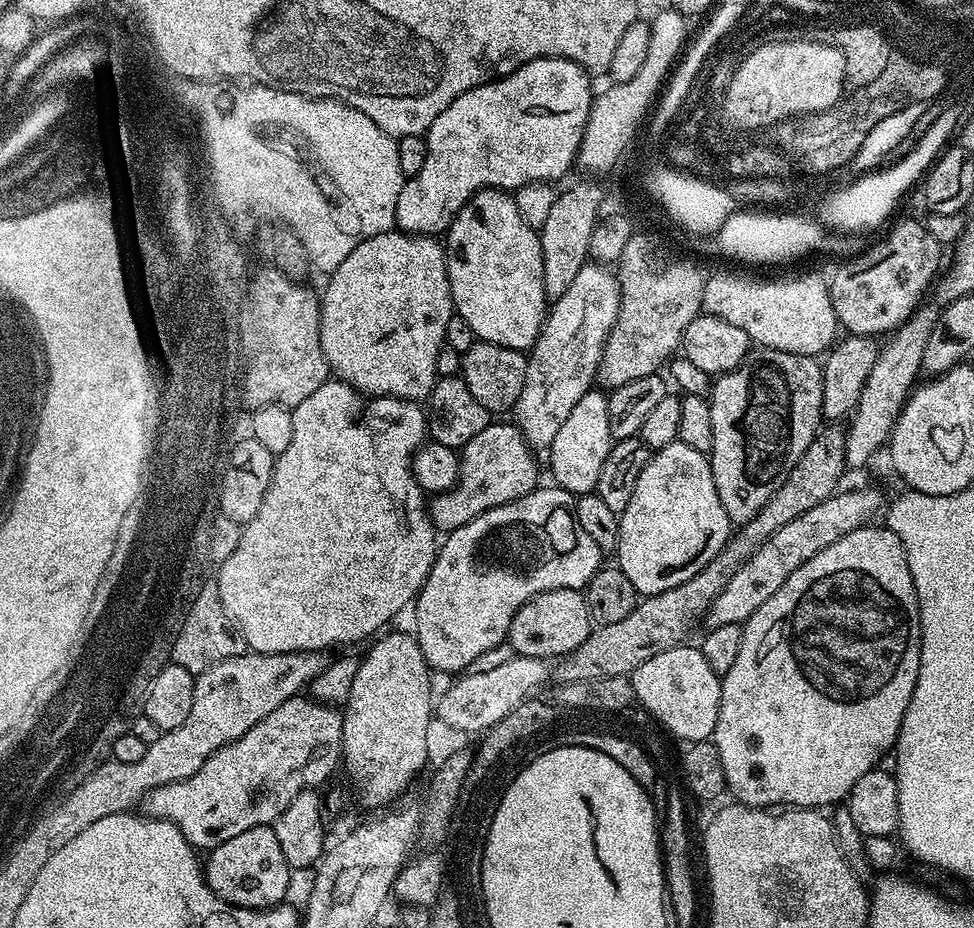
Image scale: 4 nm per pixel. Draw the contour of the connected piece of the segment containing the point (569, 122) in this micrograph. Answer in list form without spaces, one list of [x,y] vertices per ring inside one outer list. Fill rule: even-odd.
[[[540,56],[537,60],[526,62],[522,67],[514,70],[508,76],[502,76],[499,80],[491,80],[488,84],[466,90],[466,94],[454,98],[454,102],[450,102],[450,106],[446,106],[446,110],[442,110],[442,114],[438,114],[438,118],[434,118],[434,122],[428,128],[426,133],[426,139],[428,141],[426,163],[422,165],[422,170],[418,170],[418,174],[409,176],[404,181],[401,193],[398,196],[395,227],[399,231],[410,232],[414,236],[430,236],[436,238],[441,234],[447,233],[448,228],[454,222],[454,218],[462,210],[462,206],[466,206],[468,201],[476,193],[481,192],[483,188],[515,190],[527,184],[538,182],[539,180],[557,182],[556,180],[562,179],[577,163],[583,132],[586,130],[587,119],[590,118],[594,91],[592,92],[592,84],[588,80],[591,80],[589,73],[585,72],[581,64],[575,64],[572,60],[567,60],[561,56]]]

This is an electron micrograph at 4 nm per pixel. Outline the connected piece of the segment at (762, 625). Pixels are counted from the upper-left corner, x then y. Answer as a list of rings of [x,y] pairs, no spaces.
[[[865,526],[838,538],[826,550],[814,554],[810,562],[798,566],[778,591],[770,594],[749,620],[742,627],[742,647],[738,649],[738,659],[734,666],[720,682],[720,709],[714,733],[714,743],[718,750],[718,758],[722,758],[722,770],[726,770],[726,788],[733,792],[735,799],[752,808],[775,809],[777,806],[793,808],[814,808],[817,810],[836,806],[847,797],[848,791],[870,769],[877,767],[884,755],[891,753],[896,747],[896,739],[902,726],[902,718],[906,718],[906,706],[910,706],[910,698],[914,694],[914,686],[918,678],[920,665],[920,607],[914,590],[914,578],[910,574],[910,566],[906,562],[906,554],[902,550],[902,542],[886,526],[872,528]]]

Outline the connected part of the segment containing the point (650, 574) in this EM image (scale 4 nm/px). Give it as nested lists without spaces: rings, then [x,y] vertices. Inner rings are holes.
[[[679,442],[667,444],[649,459],[642,474],[638,474],[630,506],[626,506],[619,517],[620,540],[614,556],[620,559],[617,560],[618,567],[624,571],[626,578],[630,578],[641,597],[674,590],[674,586],[682,586],[682,582],[694,578],[698,570],[705,568],[723,550],[734,528],[718,498],[709,457]]]

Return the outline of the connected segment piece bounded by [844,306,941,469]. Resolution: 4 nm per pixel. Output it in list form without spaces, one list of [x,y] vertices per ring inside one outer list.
[[[917,307],[916,311],[908,317],[906,323],[901,324],[887,337],[888,345],[880,348],[878,358],[870,374],[866,378],[866,386],[862,386],[860,401],[856,404],[855,412],[851,413],[852,425],[847,425],[844,441],[844,462],[849,469],[864,468],[872,460],[872,455],[880,447],[889,443],[892,427],[908,401],[909,395],[917,383],[916,375],[922,372],[922,356],[925,353],[927,339],[934,330],[936,320],[939,318],[941,309]]]

